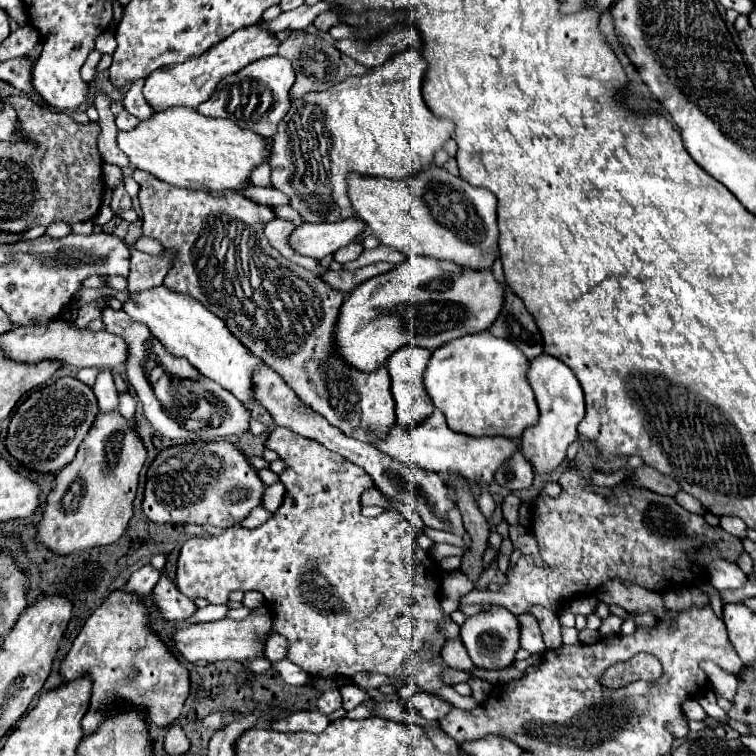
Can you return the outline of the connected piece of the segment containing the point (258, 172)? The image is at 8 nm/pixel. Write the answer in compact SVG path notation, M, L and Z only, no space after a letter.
M263 164L261 168L255 168L251 182L255 186L269 186L271 184L271 172L269 172L269 164Z

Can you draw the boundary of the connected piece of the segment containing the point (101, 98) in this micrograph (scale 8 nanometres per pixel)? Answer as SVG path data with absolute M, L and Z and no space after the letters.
M95 94L93 104L99 112L99 126L101 126L101 136L99 136L99 154L103 158L103 162L115 164L119 168L129 166L129 158L117 148L117 126L115 126L115 118L109 110L111 100L105 94Z

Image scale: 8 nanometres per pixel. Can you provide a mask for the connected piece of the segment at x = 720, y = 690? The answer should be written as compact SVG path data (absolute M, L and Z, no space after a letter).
M723 672L723 676L719 678L709 678L709 682L713 684L714 691L729 701L732 701L737 691L737 677L729 672Z

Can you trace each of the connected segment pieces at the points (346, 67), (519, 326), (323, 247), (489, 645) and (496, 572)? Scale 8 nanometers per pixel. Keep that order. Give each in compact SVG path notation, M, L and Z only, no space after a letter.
M293 32L281 46L279 46L279 54L283 58L287 58L293 64L293 70L297 74L295 84L289 90L289 100L297 100L309 92L323 92L329 90L331 86L343 82L349 76L363 76L369 72L367 66L359 64L357 60L341 54L335 46L331 46L329 42L321 42L321 46L303 46L303 36L299 36L299 32Z
M495 260L493 264L493 276L497 278L499 284L503 284L505 288L505 304L497 316L497 320L491 324L489 332L497 338L509 340L511 344L515 344L529 360L533 360L535 356L539 356L543 352L543 340L541 340L541 332L537 330L535 320L529 316L529 312L525 310L525 304L517 298L517 294L511 292L511 288L505 284L505 276L503 276L503 266L499 260Z
M341 220L341 222L323 222L323 224L301 224L289 234L289 246L301 254L321 260L341 246L353 242L361 232L365 232L363 220Z
M491 606L489 610L467 618L461 626L461 640L477 668L495 670L507 668L515 660L515 652L519 650L519 624L517 618L503 606Z
M490 565L481 575L478 583L477 589L478 590L485 590L487 589L490 583L497 583L500 585L505 584L507 578L505 574L503 574L497 565Z

